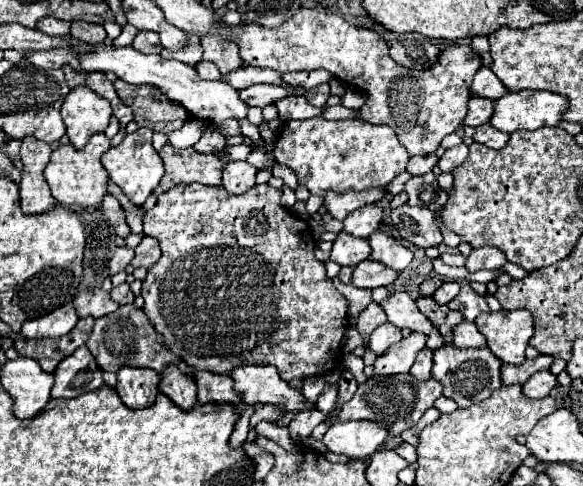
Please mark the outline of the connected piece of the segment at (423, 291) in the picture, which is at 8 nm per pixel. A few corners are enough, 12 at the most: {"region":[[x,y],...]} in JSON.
{"region":[[440,275],[428,277],[420,285],[420,295],[430,297],[440,285]]}

